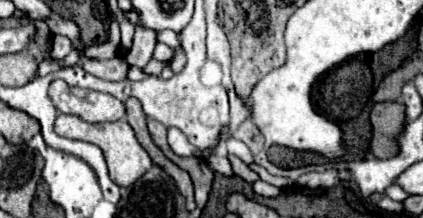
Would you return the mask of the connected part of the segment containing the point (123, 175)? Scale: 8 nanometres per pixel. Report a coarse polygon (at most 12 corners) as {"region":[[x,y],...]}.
{"region":[[60,114],[56,132],[102,148],[110,178],[134,184],[152,160],[126,120]]}

